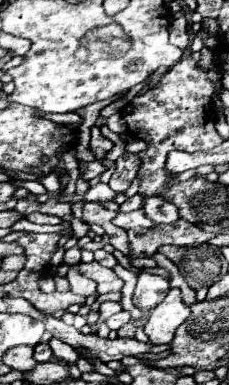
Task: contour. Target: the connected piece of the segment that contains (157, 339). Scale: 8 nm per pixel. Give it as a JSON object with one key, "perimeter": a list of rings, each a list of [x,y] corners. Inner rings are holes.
{"perimeter":[[[170,288],[168,296],[152,310],[144,328],[150,344],[170,344],[176,328],[190,316],[190,308],[182,304],[178,288]]]}

